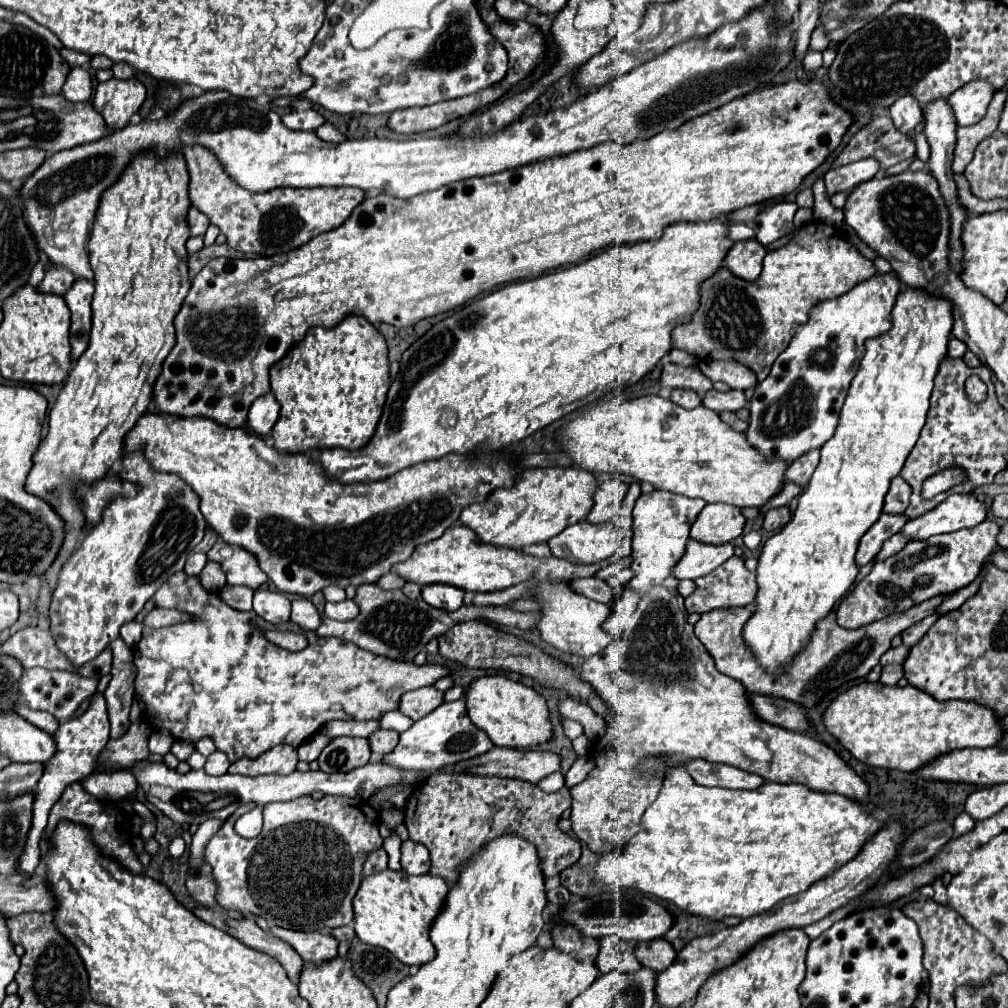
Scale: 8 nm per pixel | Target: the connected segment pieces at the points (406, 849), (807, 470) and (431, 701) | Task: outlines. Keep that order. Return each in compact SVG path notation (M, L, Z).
M404 841L402 843L402 869L408 875L426 875L430 873L430 851L416 841Z
M816 449L816 451L812 451L812 453L808 453L808 455L796 459L794 463L790 463L788 469L786 469L786 479L788 479L790 483L796 483L796 485L804 487L804 485L808 483L810 475L814 473L814 469L818 467L818 457L820 457L820 453L818 453L818 449Z
M420 687L420 689L404 693L398 709L410 719L418 721L420 717L434 711L438 705L442 705L442 693L436 691L434 687Z

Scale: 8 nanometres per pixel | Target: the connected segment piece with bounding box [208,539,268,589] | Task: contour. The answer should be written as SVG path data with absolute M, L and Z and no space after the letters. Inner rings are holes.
M218 539L218 543L208 553L208 559L222 565L230 585L246 585L250 589L256 589L258 585L268 581L268 575L260 569L258 559L250 551L246 551L244 547L234 547L234 555L230 559L224 559L220 555L222 547L224 547L224 541ZM224 563L226 563L226 567L224 567Z

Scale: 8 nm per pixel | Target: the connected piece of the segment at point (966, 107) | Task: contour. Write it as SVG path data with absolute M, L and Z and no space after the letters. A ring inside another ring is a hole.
M972 81L964 87L960 87L952 97L948 97L948 105L952 107L952 113L956 117L956 125L974 125L978 123L984 113L988 103L992 101L994 89L986 81Z

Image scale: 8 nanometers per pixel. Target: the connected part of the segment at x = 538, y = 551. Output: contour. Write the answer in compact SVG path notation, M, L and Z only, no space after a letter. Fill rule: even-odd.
M534 543L534 545L528 545L528 547L524 547L522 549L526 555L532 555L532 557L550 557L552 553L550 553L550 549L548 549L548 545L546 543Z

